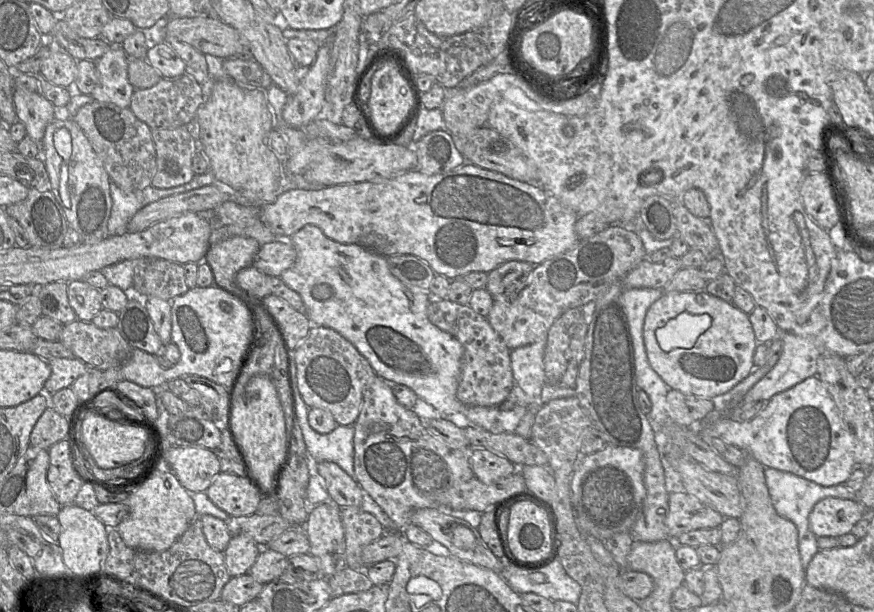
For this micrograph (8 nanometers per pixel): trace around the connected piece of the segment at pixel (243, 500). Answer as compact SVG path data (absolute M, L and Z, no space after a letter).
M220 472L206 490L209 499L229 516L247 516L257 512L261 497L242 476Z

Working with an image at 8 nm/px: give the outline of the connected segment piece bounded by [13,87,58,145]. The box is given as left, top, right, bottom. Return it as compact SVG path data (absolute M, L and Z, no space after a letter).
M14 88L14 106L17 119L23 122L26 134L41 145L47 125L57 116L57 108L38 92Z

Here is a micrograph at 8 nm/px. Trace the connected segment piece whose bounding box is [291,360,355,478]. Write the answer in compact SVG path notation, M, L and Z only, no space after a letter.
M295 360L291 368L291 386L296 403L295 412L312 464L334 462L354 478L354 426L338 425L328 434L320 434L312 429L308 422L309 407L298 389Z

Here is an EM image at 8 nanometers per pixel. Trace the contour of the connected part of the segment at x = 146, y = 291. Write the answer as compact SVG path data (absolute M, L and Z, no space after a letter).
M157 257L137 259L133 287L145 303L150 296L171 301L189 290L183 265Z

